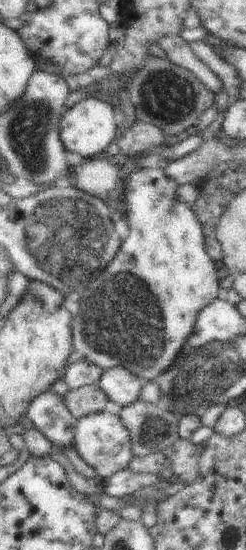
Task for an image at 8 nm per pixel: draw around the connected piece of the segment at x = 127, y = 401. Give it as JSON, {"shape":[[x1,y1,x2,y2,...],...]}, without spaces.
{"shape":[[115,367,106,371,100,380,101,388,122,408,135,404,141,399,144,382,145,380,137,373,125,367]]}

